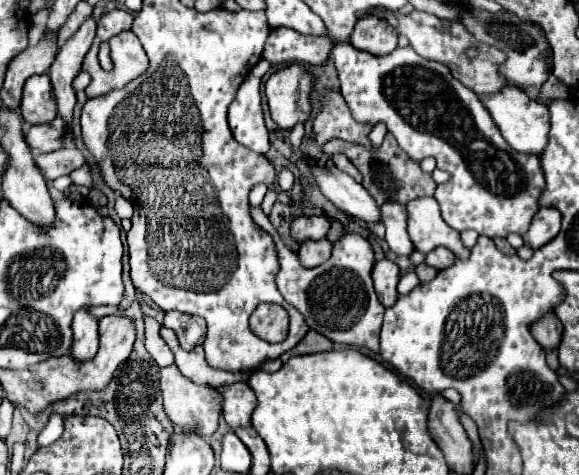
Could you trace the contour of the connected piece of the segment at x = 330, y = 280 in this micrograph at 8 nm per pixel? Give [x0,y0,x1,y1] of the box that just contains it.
[250,206,384,352]

